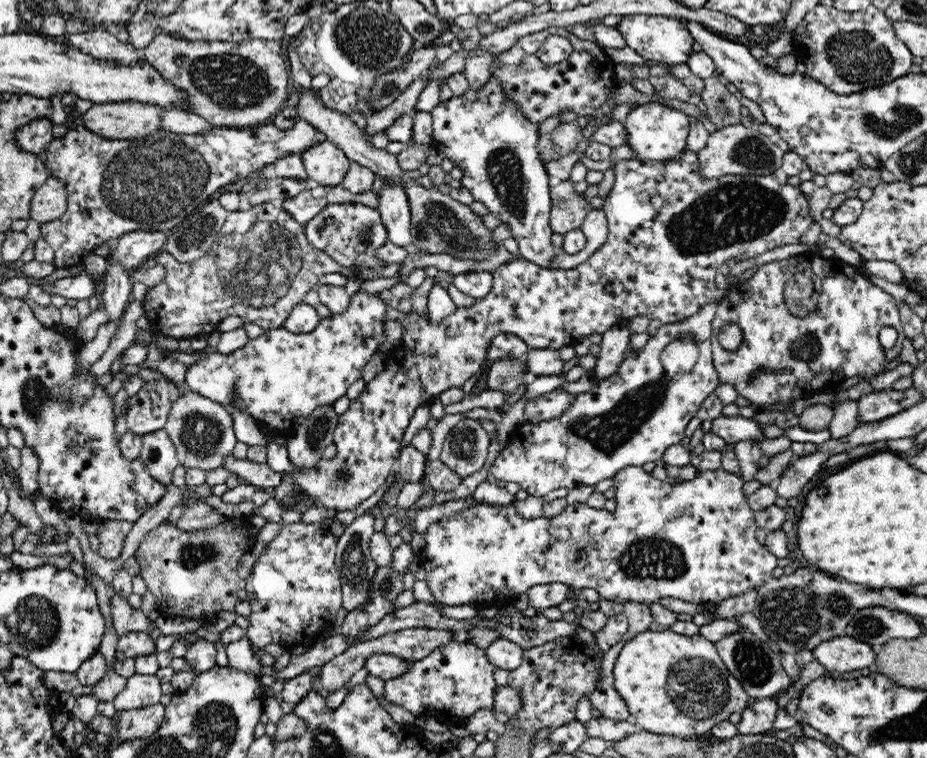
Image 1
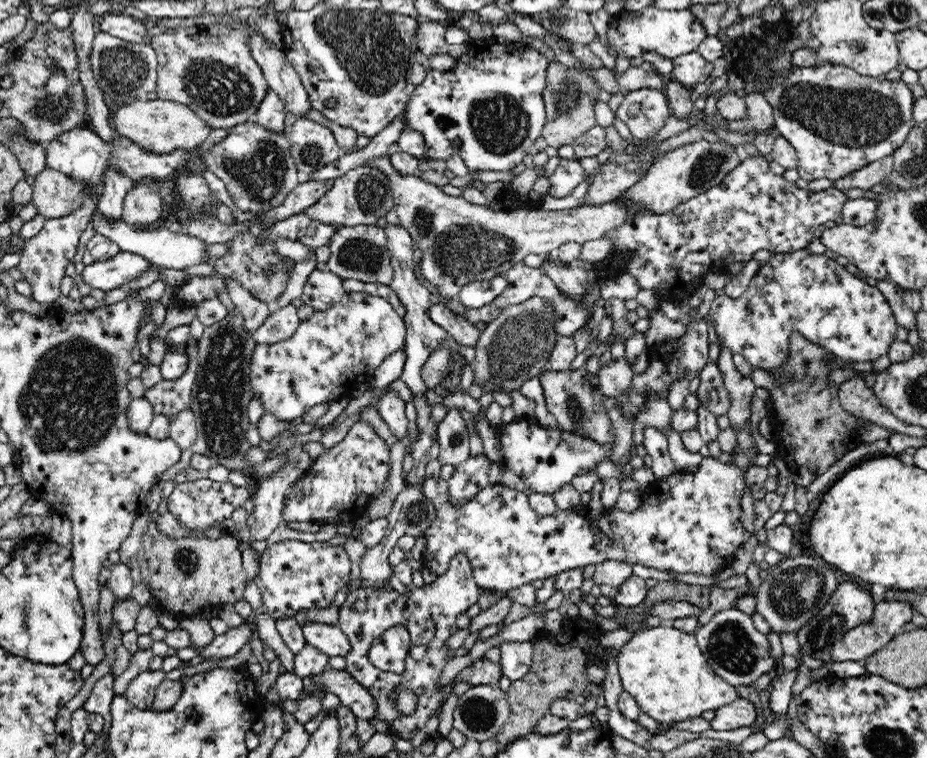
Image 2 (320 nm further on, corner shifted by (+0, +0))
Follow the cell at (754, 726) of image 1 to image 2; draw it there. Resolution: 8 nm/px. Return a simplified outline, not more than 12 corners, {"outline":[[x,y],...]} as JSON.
{"outline":[[739,696],[718,708],[710,725],[715,731],[749,727],[756,708]]}

